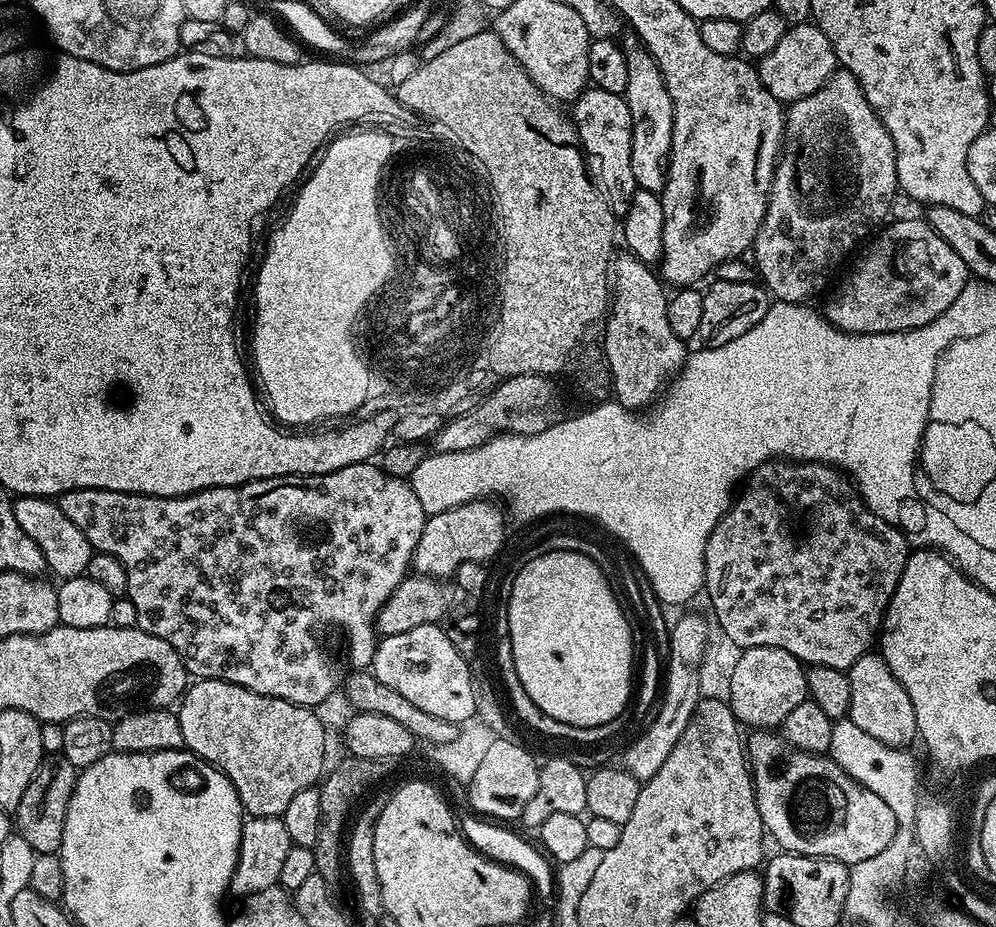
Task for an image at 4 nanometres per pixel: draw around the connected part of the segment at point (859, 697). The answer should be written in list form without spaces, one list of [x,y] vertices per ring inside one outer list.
[[[878,652],[864,653],[847,671],[850,682],[850,710],[848,718],[861,727],[869,738],[876,738],[892,748],[908,748],[919,737],[913,703],[905,687],[895,678]]]

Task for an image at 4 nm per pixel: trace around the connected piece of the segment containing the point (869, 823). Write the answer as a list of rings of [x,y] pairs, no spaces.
[[[756,730],[746,740],[746,759],[752,773],[752,784],[756,788],[758,814],[764,823],[765,833],[772,836],[785,852],[797,852],[803,856],[821,856],[827,860],[851,866],[882,854],[885,844],[896,838],[894,810],[866,786],[862,786],[850,772],[842,770],[831,755],[803,752],[772,730]]]

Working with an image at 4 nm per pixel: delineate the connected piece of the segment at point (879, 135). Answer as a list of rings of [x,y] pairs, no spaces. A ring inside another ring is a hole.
[[[837,70],[832,73],[831,78],[821,88],[814,90],[814,94],[810,94],[801,100],[793,100],[787,105],[784,118],[784,143],[780,158],[776,161],[776,170],[772,173],[772,189],[768,192],[766,214],[762,218],[762,226],[756,235],[756,243],[752,245],[752,249],[757,255],[755,269],[763,287],[776,300],[785,300],[791,304],[803,304],[811,301],[811,296],[818,295],[827,286],[832,271],[847,258],[848,252],[853,251],[852,253],[855,253],[857,251],[856,243],[864,239],[864,241],[867,241],[889,219],[888,211],[892,208],[892,199],[895,196],[898,196],[898,185],[896,182],[894,141],[890,138],[886,126],[882,126],[882,122],[878,118],[876,111],[870,106],[870,102],[866,102],[866,94],[862,90],[862,86],[854,78],[854,74]]]

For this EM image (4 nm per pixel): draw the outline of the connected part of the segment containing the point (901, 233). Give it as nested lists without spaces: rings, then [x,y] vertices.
[[[894,220],[881,227],[869,248],[855,257],[856,265],[822,308],[828,321],[844,332],[882,334],[926,326],[941,316],[970,282],[966,262],[934,234],[927,222]]]

